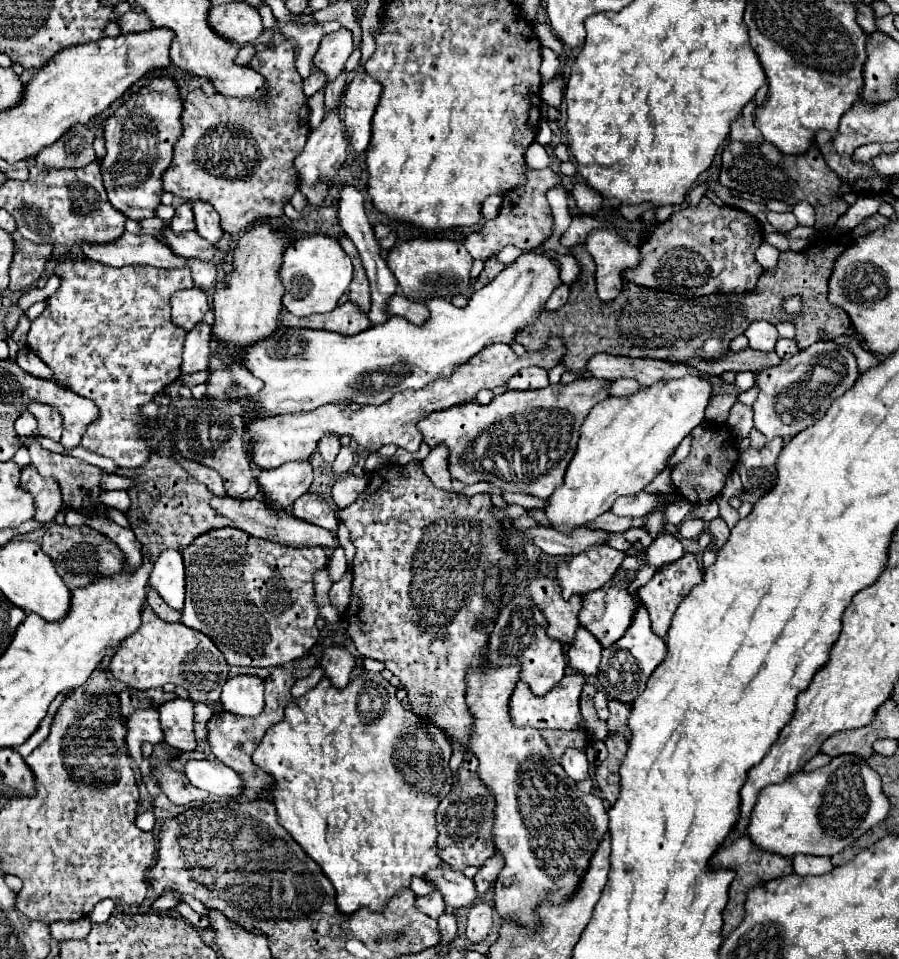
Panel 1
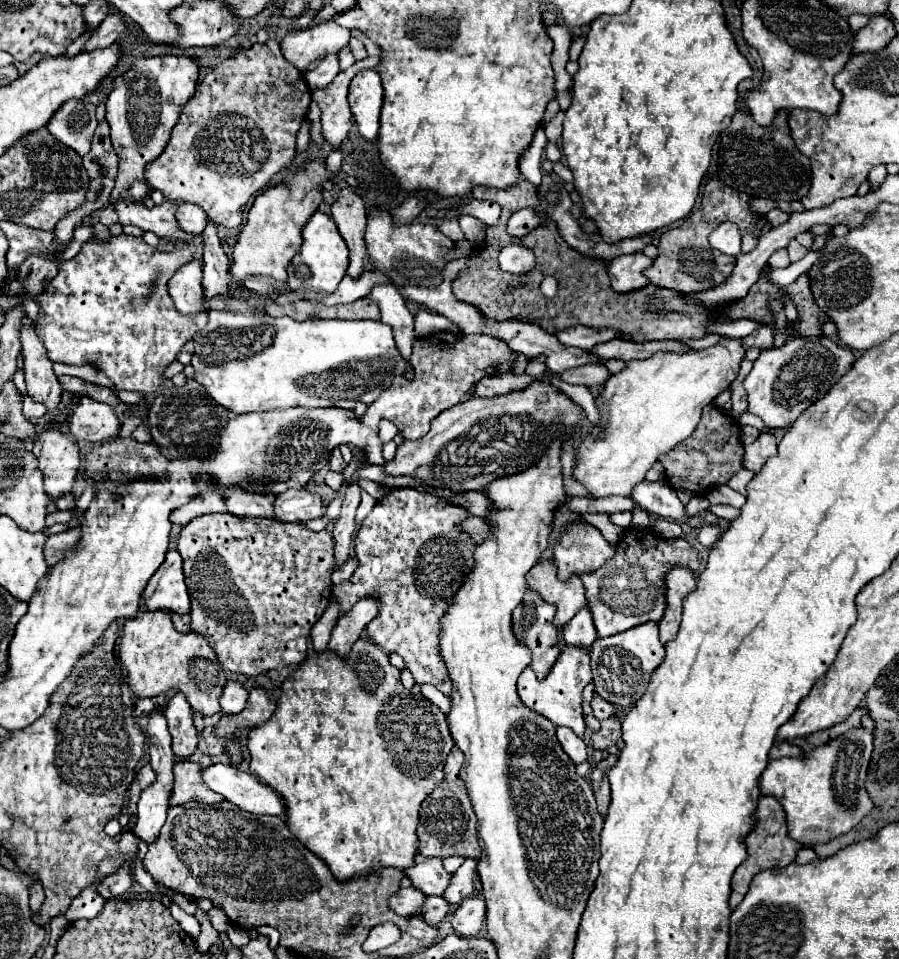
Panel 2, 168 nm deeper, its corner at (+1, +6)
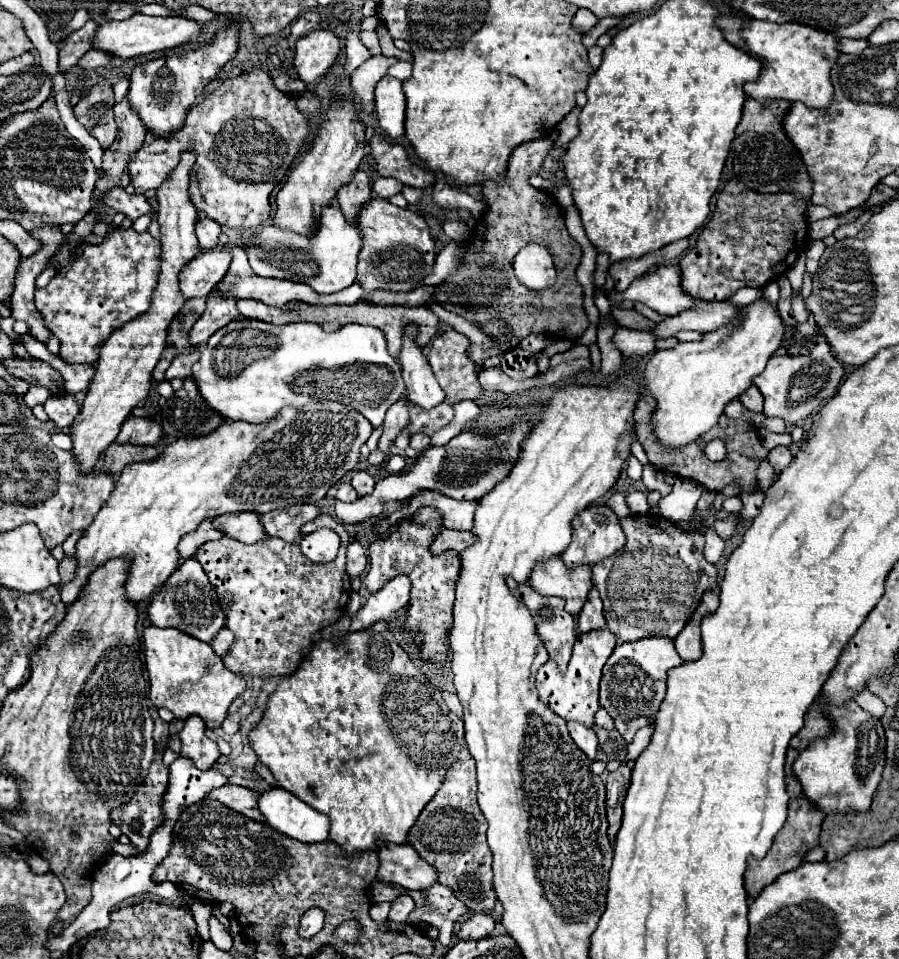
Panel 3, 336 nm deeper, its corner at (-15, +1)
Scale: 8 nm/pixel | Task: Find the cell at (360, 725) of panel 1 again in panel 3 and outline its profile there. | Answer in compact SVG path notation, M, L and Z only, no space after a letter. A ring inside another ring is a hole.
M376 623L376 627L372 627L372 631L350 633L342 641L336 641L336 639L316 641L314 647L312 647L312 655L308 655L308 659L304 659L304 665L298 667L294 675L286 677L276 687L276 691L270 695L264 719L250 733L250 741L252 741L252 747L254 747L260 763L270 769L278 787L288 789L290 793L298 795L298 799L302 799L310 807L314 807L316 811L326 813L330 817L330 841L334 841L346 855L376 851L378 841L398 843L398 845L408 843L410 829L414 827L416 819L420 817L420 813L428 805L428 801L442 787L446 769L452 767L452 763L456 761L456 755L466 745L464 743L464 723L462 723L462 719L450 713L450 709L444 705L444 699L442 699L440 691L430 683L430 679L410 659L410 655L396 643L394 633L388 629L388 623Z

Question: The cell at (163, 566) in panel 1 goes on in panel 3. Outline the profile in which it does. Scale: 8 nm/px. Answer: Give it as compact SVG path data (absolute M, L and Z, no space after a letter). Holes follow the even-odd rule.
M196 559L182 561L182 565L172 573L172 579L168 579L168 583L156 591L148 607L148 615L156 627L176 627L204 643L210 643L216 631L224 627L224 611L216 599L216 591Z

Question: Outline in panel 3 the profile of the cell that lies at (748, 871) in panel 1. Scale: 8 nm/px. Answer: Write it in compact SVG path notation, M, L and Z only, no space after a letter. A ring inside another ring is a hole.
M788 777L786 789L788 789L788 795L790 795L788 819L786 819L784 827L776 833L774 843L772 843L768 855L764 857L764 861L750 861L748 869L746 869L746 891L748 891L750 899L756 899L764 887L768 887L770 883L776 881L778 875L782 875L786 871L792 871L792 869L798 869L806 861L804 859L806 853L812 847L818 847L818 833L820 833L820 825L822 825L824 815L804 797L804 793L802 793L796 779Z

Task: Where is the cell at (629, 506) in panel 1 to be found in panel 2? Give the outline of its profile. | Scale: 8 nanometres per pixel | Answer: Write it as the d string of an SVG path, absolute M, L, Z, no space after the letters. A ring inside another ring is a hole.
M666 480L662 482L638 482L632 490L630 496L640 508L662 516L662 518L670 518L670 520L678 520L680 524L688 524L690 516L686 514L686 506L678 500L676 490L672 490L672 486L668 486Z

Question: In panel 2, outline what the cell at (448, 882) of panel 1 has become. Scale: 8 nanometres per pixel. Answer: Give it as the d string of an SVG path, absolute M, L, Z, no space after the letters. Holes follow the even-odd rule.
M416 854L414 866L404 870L404 876L408 876L412 886L416 890L422 890L426 896L442 896L452 874L442 868L440 858L426 858L422 854Z

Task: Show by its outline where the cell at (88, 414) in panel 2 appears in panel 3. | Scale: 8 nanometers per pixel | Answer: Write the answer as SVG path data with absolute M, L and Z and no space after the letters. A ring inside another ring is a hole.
M130 415L122 423L120 433L114 439L114 443L118 443L118 445L126 445L126 443L130 443L130 445L156 445L160 437L162 437L162 429L152 419Z

